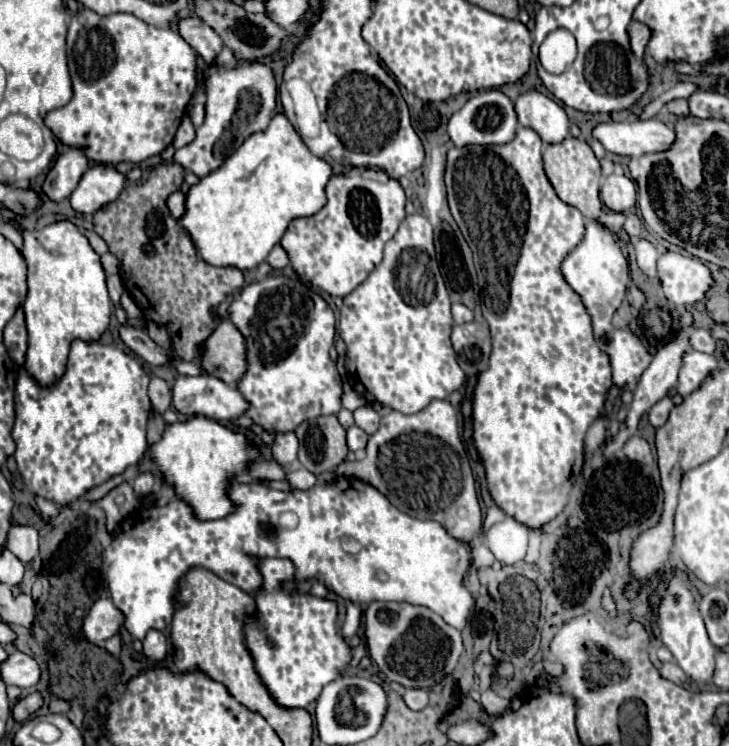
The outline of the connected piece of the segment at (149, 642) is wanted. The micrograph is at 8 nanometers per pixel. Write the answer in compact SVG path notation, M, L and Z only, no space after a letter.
M150 631L144 639L144 655L154 661L162 661L168 651L168 641L162 631Z

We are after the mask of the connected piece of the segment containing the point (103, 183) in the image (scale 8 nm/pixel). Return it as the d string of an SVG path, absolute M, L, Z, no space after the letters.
M96 163L82 175L78 187L72 191L72 209L80 213L96 213L100 207L104 207L104 203L112 203L112 199L118 199L126 183L128 177L116 167Z

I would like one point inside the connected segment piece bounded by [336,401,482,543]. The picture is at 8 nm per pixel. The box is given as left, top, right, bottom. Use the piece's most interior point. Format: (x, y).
(418, 462)

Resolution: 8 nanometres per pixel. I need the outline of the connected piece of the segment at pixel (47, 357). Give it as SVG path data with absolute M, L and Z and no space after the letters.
M68 219L54 221L42 231L24 233L24 259L28 263L28 295L24 301L26 325L28 325L28 353L24 367L40 385L56 383L66 371L66 359L72 339L98 341L110 323L110 297L106 287L106 273L100 255L92 249L88 237Z

